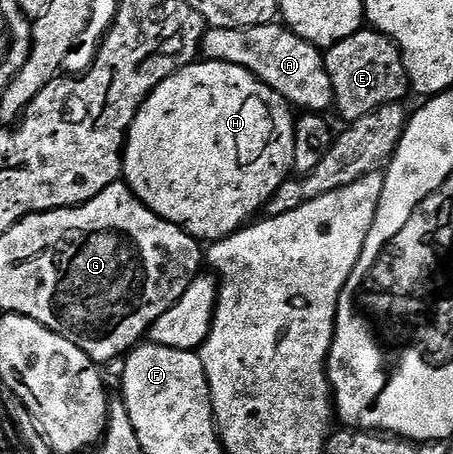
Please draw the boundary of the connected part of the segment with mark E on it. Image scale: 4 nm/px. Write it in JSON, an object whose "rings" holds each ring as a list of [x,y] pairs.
{"rings":[[[363,27],[355,35],[335,43],[324,50],[327,75],[331,75],[331,87],[335,113],[348,123],[363,119],[371,111],[384,105],[404,102],[405,92],[410,92],[409,76],[401,58],[401,49],[387,35],[372,27]]]}

